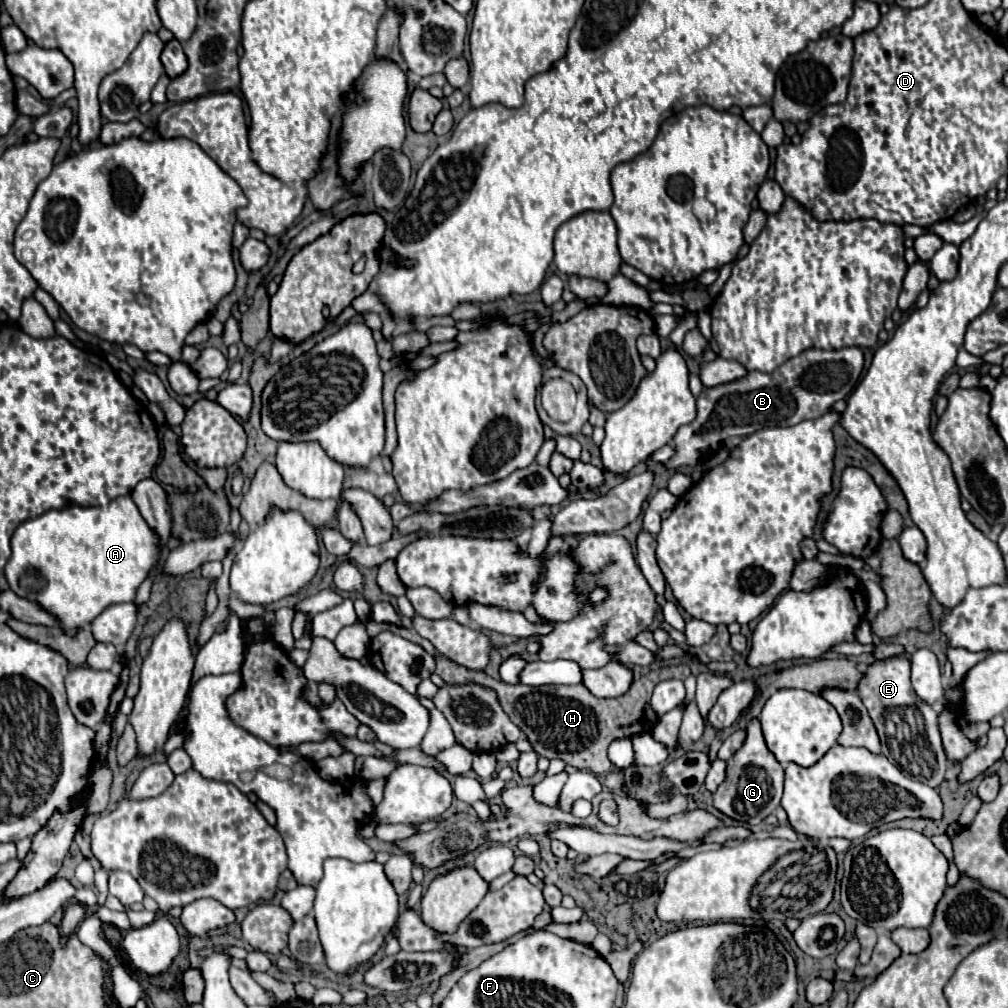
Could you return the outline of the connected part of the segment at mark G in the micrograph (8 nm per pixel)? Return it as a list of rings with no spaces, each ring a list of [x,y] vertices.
[[[753,719],[751,725],[747,727],[745,745],[727,761],[727,777],[719,785],[719,789],[713,793],[713,803],[721,813],[729,815],[731,819],[737,819],[755,827],[769,813],[773,813],[775,807],[779,807],[781,793],[783,793],[783,777],[785,777],[783,767],[779,765],[775,755],[767,749],[759,721]]]

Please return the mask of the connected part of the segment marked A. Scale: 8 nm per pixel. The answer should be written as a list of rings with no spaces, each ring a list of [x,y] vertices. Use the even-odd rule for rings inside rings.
[[[129,495],[117,497],[105,509],[51,509],[17,525],[5,579],[13,593],[39,603],[73,637],[105,607],[135,599],[137,587],[159,559],[157,545],[157,535],[147,527]]]

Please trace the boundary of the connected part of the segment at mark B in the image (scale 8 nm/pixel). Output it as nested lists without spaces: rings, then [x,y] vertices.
[[[845,347],[839,351],[807,349],[773,373],[751,371],[745,379],[703,389],[697,397],[697,417],[689,425],[683,425],[673,437],[675,455],[665,467],[669,471],[693,469],[699,457],[707,455],[709,449],[715,449],[715,445],[727,437],[747,437],[763,427],[791,427],[805,419],[823,417],[835,401],[845,399],[855,389],[863,363],[863,351],[859,347]]]

